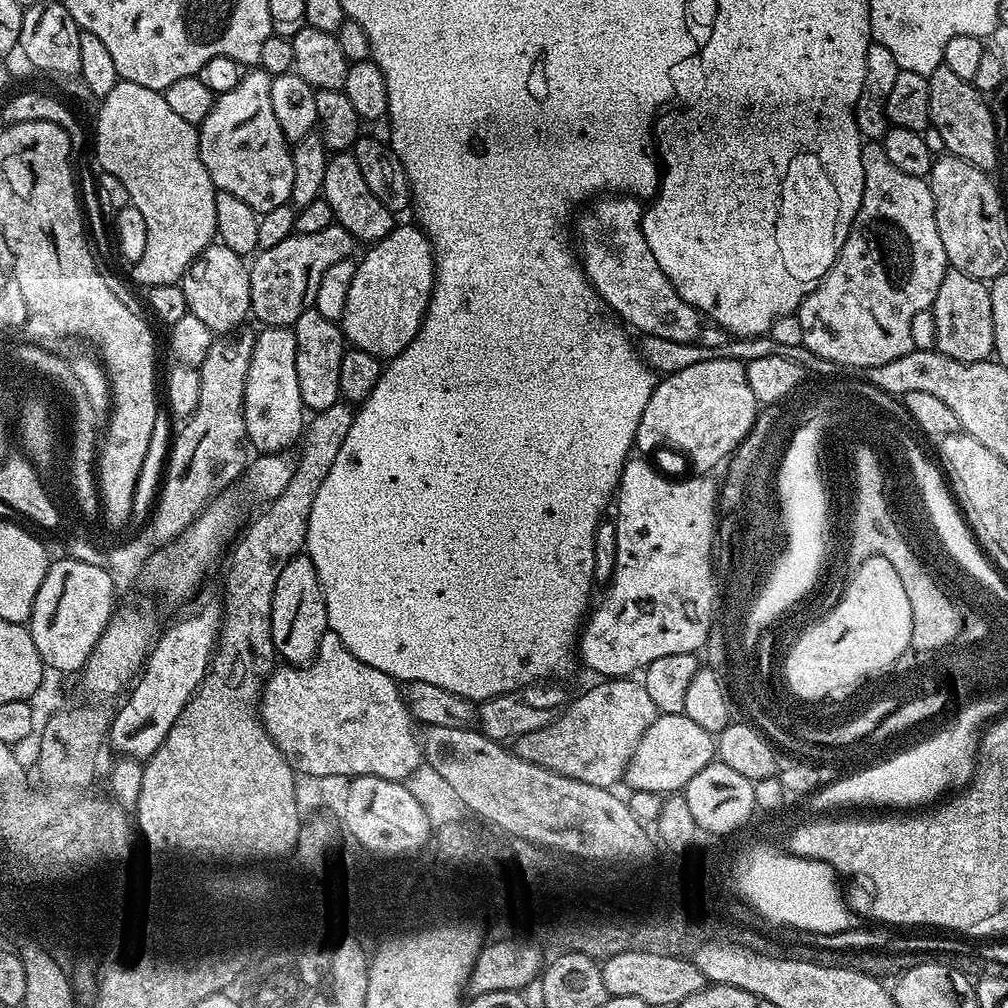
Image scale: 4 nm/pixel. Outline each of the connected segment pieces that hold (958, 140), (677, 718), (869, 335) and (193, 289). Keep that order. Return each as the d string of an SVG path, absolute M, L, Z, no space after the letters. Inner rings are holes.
M943 66L927 78L930 86L931 127L942 134L944 152L991 173L992 167L1000 160L1000 148L996 145L998 121L993 116L993 105L986 99L985 93L977 90L972 81L958 78L958 74Z
M684 713L657 715L655 721L642 734L629 761L623 779L631 791L649 790L666 796L679 793L698 771L713 763L717 755L713 733L695 725Z
M864 142L861 143L862 150L862 174L864 175L864 189L862 190L862 202L858 214L854 218L852 228L848 231L846 242L830 270L820 279L820 283L812 293L806 297L798 309L798 315L802 322L802 338L804 339L803 347L810 349L819 358L828 359L841 369L855 368L861 370L866 367L882 366L883 363L893 362L896 358L911 351L914 348L912 342L912 323L915 322L916 316L920 316L931 309L934 298L938 294L938 286L942 286L942 278L950 270L946 250L942 246L942 238L938 238L938 222L936 221L936 207L934 206L934 194L932 187L929 186L927 179L914 174L906 174L903 170L898 170L886 158L886 150L883 143Z
M213 242L199 252L196 260L184 272L184 279L179 281L180 289L186 294L188 310L194 314L194 318L206 322L214 334L235 333L243 325L240 323L249 319L252 303L248 269L245 257L234 254L230 246Z

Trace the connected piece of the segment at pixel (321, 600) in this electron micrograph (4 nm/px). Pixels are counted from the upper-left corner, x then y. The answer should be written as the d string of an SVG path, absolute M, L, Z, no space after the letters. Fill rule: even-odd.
M301 554L290 558L286 562L286 566L282 566L282 574L278 574L278 582L274 582L274 602L272 603L272 646L275 655L281 656L281 661L287 662L292 666L304 666L309 663L315 657L317 650L320 649L320 643L324 637L324 633L329 631L328 627L328 615L326 614L326 598L322 594L322 586L320 585L320 579L318 578L318 570L314 570L314 562L306 554Z

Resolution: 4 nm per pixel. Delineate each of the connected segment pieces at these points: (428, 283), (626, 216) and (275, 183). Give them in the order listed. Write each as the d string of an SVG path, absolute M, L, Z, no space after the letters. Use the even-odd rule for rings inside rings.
M409 222L393 227L386 238L371 245L368 252L358 260L354 270L354 282L350 282L350 291L346 294L346 310L338 321L344 339L351 347L366 350L374 354L381 362L393 360L400 356L418 334L432 297L432 287L436 281L436 255L432 253L432 243L428 235L415 223Z
M608 194L593 199L583 209L585 212L575 217L574 232L576 224L576 232L580 235L578 256L586 278L605 305L625 325L633 324L641 328L641 333L670 338L674 342L686 344L695 341L700 334L702 317L678 295L674 286L670 286L654 254L650 254L650 246L646 246L646 234L642 234L640 229L640 204L641 201L635 196Z
M263 70L245 72L244 80L213 99L212 112L198 125L200 157L217 192L234 194L263 214L291 201L294 162L290 142L282 134L270 103L272 76Z

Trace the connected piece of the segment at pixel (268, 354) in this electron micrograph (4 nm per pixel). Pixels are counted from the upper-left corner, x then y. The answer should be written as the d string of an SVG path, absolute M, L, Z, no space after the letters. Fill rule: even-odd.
M264 326L256 332L250 370L246 370L244 421L247 443L260 454L283 453L292 443L295 445L301 439L306 427L306 409L302 394L298 394L296 334L291 327Z

